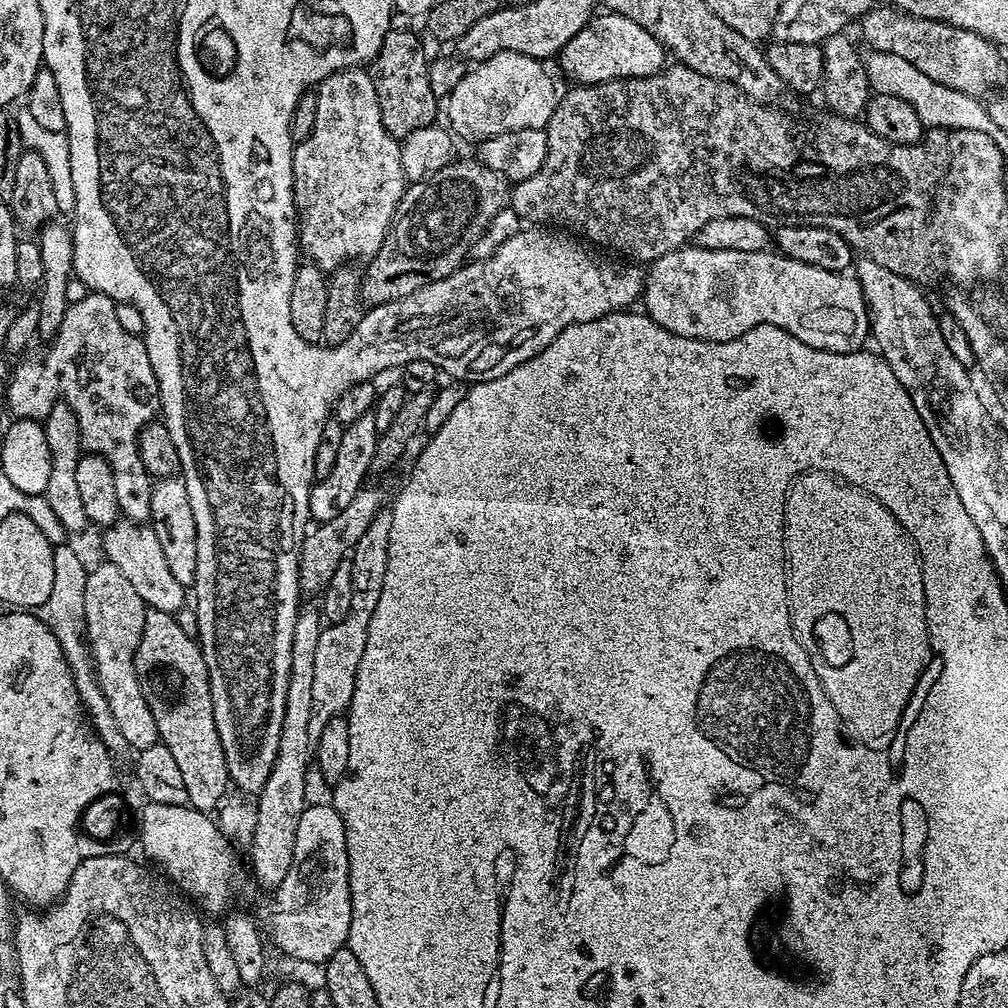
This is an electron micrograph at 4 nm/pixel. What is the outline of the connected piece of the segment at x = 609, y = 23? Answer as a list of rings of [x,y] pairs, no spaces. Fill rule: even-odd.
[[[605,11],[604,16],[593,15],[564,49],[558,53],[558,61],[573,76],[573,81],[585,84],[604,84],[607,80],[626,80],[630,76],[652,76],[666,67],[666,49],[650,30],[642,30],[638,22],[630,22],[617,12]]]

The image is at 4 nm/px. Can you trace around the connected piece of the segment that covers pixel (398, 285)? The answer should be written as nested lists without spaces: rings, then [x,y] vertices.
[[[478,158],[472,160],[453,159],[452,163],[442,166],[433,176],[425,180],[409,183],[404,196],[394,210],[394,218],[386,230],[386,238],[378,250],[367,261],[368,269],[363,269],[360,277],[360,298],[365,305],[375,306],[406,298],[414,290],[422,290],[430,282],[438,282],[464,267],[469,259],[474,242],[486,230],[486,226],[510,200],[510,184],[505,177],[499,176],[490,166]]]

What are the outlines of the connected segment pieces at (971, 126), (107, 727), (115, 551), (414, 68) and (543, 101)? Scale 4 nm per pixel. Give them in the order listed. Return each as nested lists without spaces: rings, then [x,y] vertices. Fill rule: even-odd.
[[[869,51],[864,56],[864,65],[873,93],[894,94],[894,98],[910,102],[918,118],[922,118],[925,129],[982,130],[982,134],[990,134],[994,142],[1004,140],[1002,126],[998,126],[994,118],[990,118],[987,107],[977,97],[954,90],[950,86],[942,86],[942,82],[934,82],[934,78],[926,78],[926,74],[922,74],[918,66],[910,66],[906,58],[898,58],[898,54]]]
[[[56,546],[53,550],[54,556],[54,590],[49,601],[39,609],[38,615],[45,624],[51,628],[54,638],[58,638],[60,645],[64,647],[64,655],[72,666],[76,677],[76,688],[80,692],[80,702],[96,730],[97,736],[106,746],[106,750],[117,761],[133,755],[130,742],[126,742],[118,722],[114,719],[114,713],[110,710],[110,702],[106,702],[106,694],[102,694],[100,683],[96,680],[96,665],[92,662],[92,653],[85,637],[82,635],[82,621],[84,618],[84,595],[86,594],[86,578],[89,569],[84,568],[84,560],[69,546]]]
[[[121,518],[115,524],[111,524],[109,528],[103,529],[102,536],[104,536],[104,552],[108,555],[105,556],[107,563],[118,566],[118,570],[122,570],[123,576],[133,584],[134,590],[138,590],[145,606],[154,612],[171,612],[173,614],[180,612],[185,607],[186,586],[182,582],[178,582],[178,578],[174,578],[174,574],[170,574],[170,565],[166,563],[166,558],[162,554],[158,534],[154,534],[151,526]]]
[[[399,30],[386,34],[382,50],[378,50],[376,59],[371,61],[370,75],[374,90],[378,94],[378,110],[382,110],[382,126],[386,126],[392,136],[409,136],[414,134],[414,130],[422,130],[437,119],[435,116],[438,97],[434,90],[430,90],[428,61],[429,57],[424,56],[424,48],[420,45],[419,38],[412,32]]]
[[[513,51],[479,61],[446,98],[446,122],[452,134],[479,144],[512,130],[547,129],[560,94],[545,68],[541,61]]]

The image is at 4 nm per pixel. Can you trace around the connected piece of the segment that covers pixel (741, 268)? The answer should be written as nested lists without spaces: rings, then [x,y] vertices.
[[[685,246],[674,250],[670,254],[662,254],[662,258],[651,261],[648,279],[645,281],[642,308],[650,319],[658,322],[658,326],[670,330],[670,334],[678,334],[682,338],[709,340],[710,342],[733,340],[760,324],[769,324],[794,334],[794,338],[798,338],[798,342],[806,342],[806,346],[814,346],[818,350],[827,350],[828,352],[858,352],[865,347],[864,336],[866,340],[870,332],[868,307],[864,304],[864,295],[860,289],[860,283],[856,281],[855,275],[822,270],[818,266],[810,266],[806,262],[798,262],[789,256],[781,256],[779,251],[776,250],[743,252],[742,250],[706,250],[699,246]]]

